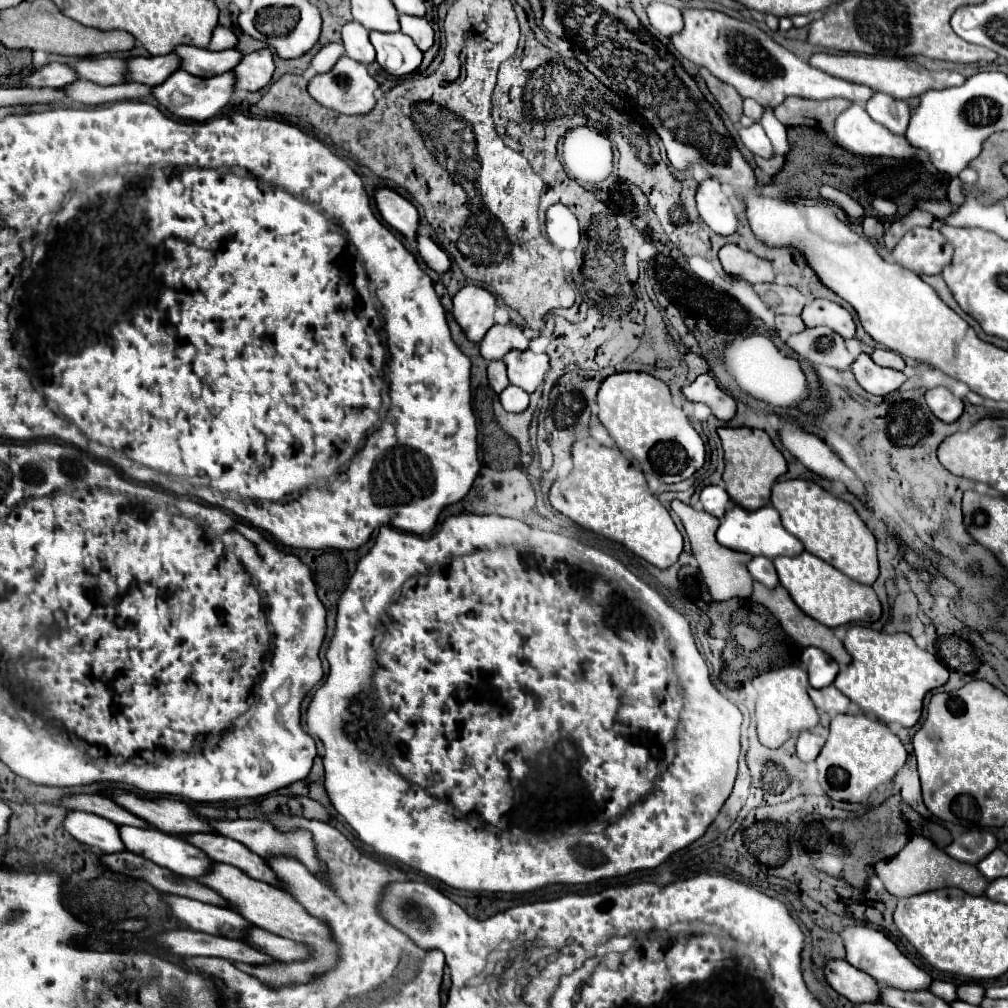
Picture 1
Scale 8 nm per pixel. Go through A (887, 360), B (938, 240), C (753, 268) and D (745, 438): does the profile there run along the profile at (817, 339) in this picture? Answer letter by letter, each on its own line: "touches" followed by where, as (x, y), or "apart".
A: apart
B: apart
C: apart
D: apart

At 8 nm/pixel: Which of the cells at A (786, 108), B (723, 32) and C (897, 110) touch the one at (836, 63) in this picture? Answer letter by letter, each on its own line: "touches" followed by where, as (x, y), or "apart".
A: apart
B: touches (839, 77)
C: touches (891, 95)

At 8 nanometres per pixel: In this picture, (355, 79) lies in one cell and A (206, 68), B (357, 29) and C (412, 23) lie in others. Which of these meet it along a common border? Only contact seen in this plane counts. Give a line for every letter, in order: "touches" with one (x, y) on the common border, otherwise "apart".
A: apart
B: touches (355, 59)
C: apart

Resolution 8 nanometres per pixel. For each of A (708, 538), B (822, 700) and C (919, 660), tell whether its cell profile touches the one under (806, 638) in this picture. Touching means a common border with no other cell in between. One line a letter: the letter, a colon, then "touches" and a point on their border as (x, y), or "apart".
A: touches (752, 589)
B: apart
C: touches (847, 653)

